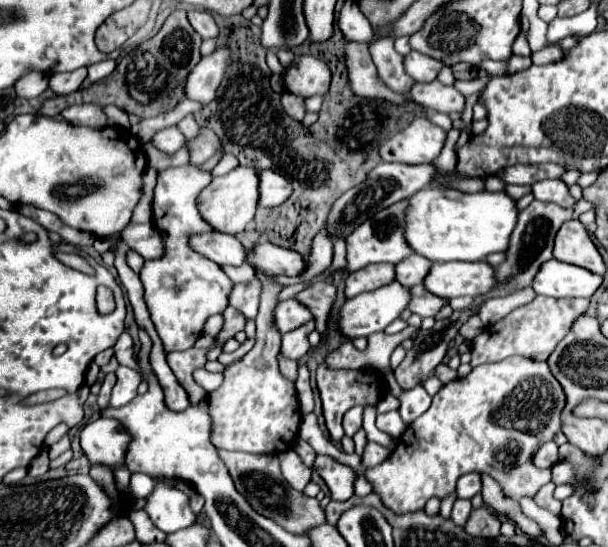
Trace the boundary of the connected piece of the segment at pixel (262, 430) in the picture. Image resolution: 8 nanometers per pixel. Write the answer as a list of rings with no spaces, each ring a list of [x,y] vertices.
[[[257,272],[263,282],[263,294],[257,314],[257,344],[241,360],[225,368],[225,382],[209,394],[211,414],[211,438],[217,448],[237,450],[249,454],[281,454],[295,446],[301,424],[301,410],[293,380],[285,378],[277,366],[277,354],[281,348],[281,334],[273,326],[273,310],[277,306],[277,294],[281,286],[273,282],[273,276]]]

